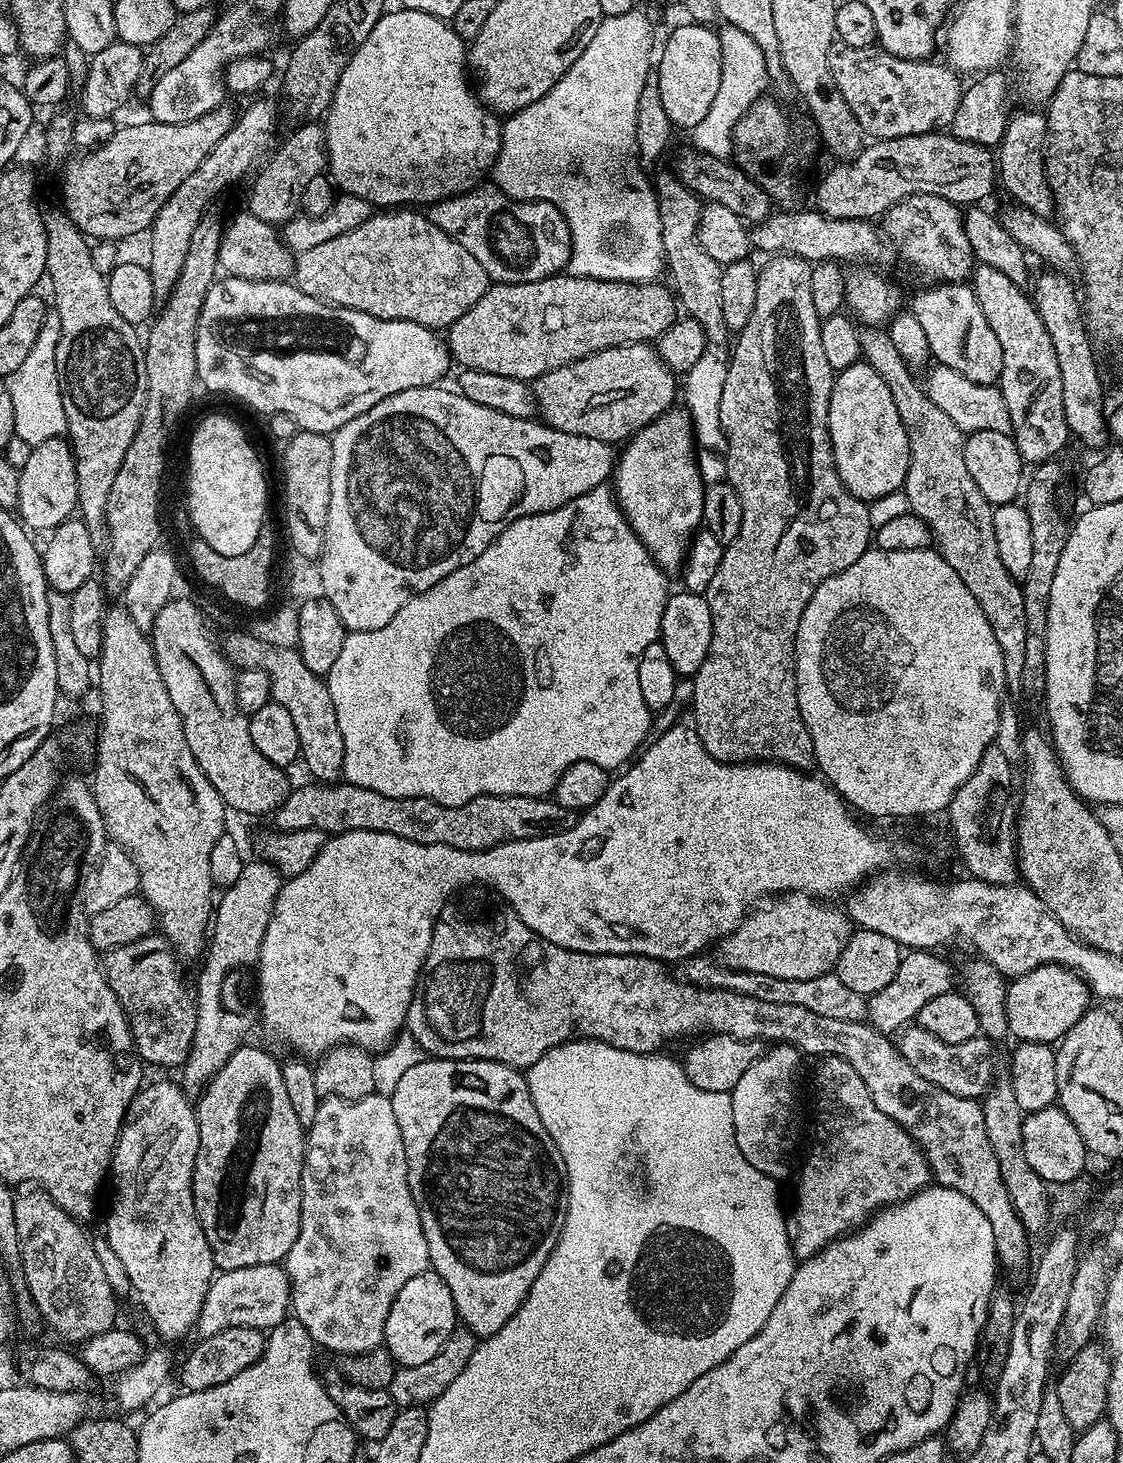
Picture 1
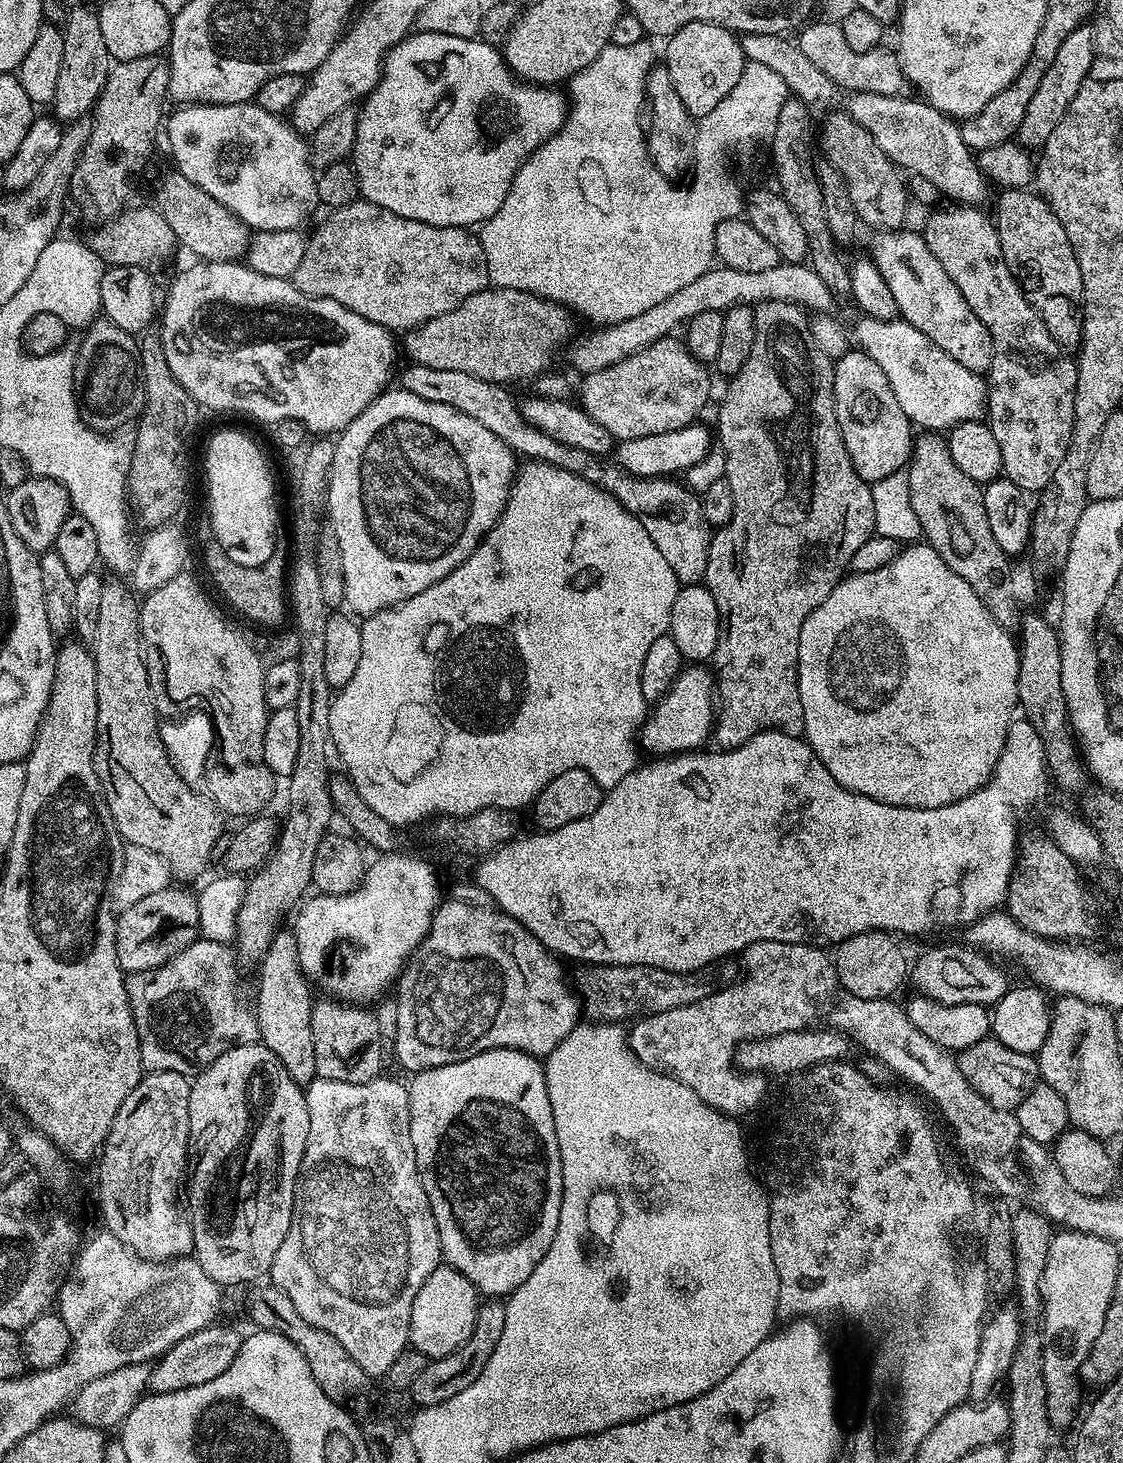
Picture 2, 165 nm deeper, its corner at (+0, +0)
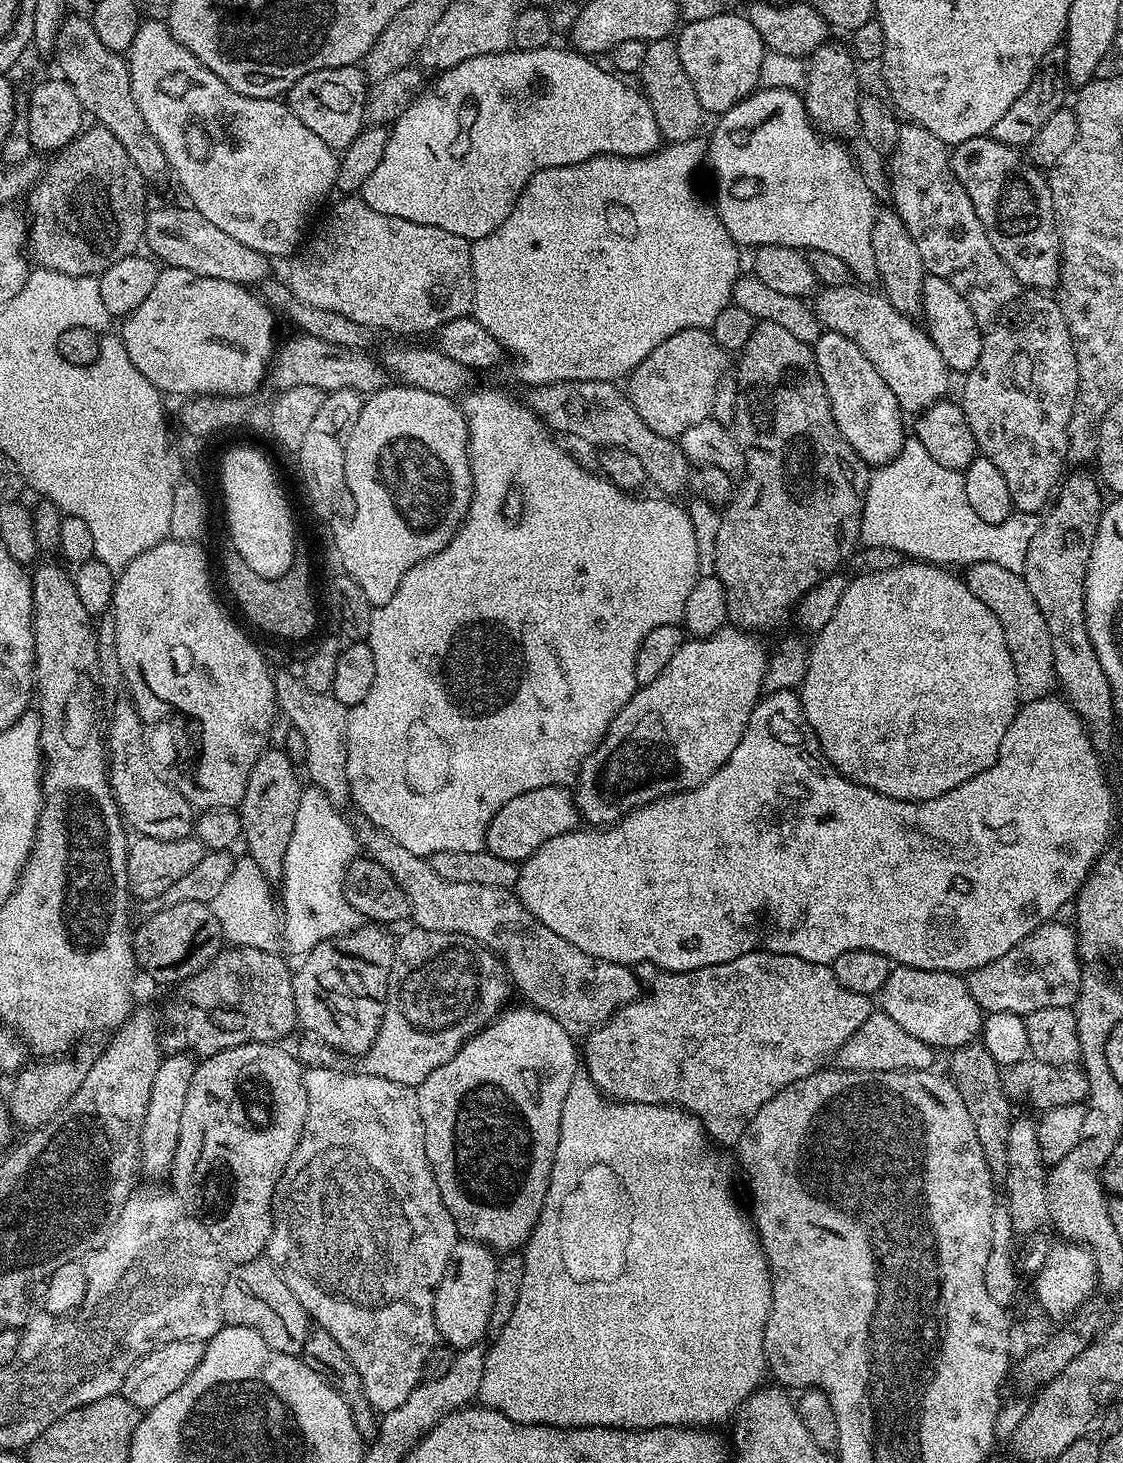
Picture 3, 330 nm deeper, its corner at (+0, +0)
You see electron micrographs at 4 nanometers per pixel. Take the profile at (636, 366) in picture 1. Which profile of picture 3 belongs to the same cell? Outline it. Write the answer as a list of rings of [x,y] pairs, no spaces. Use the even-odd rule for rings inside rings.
[[[709,329],[682,330],[666,338],[666,342],[655,348],[627,377],[628,399],[654,434],[678,438],[690,430],[690,426],[698,426],[698,422],[711,417],[718,382],[726,374],[724,360],[726,353],[714,342]]]

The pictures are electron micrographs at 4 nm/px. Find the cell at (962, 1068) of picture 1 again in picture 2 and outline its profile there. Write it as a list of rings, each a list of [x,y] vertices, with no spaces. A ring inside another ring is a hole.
[[[995,1038],[983,1040],[964,1049],[959,1053],[958,1063],[962,1074],[966,1074],[966,1082],[970,1082],[970,1086],[974,1086],[974,1090],[978,1090],[978,1094],[982,1094],[982,1098],[990,1102],[990,1106],[1003,1112],[1015,1112],[1016,1107],[1042,1080],[1035,1055],[1027,1056],[1018,1050],[1010,1050]]]

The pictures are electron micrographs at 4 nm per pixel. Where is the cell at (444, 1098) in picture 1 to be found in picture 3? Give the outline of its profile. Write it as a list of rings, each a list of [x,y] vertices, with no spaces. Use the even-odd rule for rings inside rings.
[[[509,1007],[503,1014],[497,1016],[487,1028],[483,1028],[472,1039],[467,1040],[458,1050],[458,1054],[454,1054],[454,1058],[450,1058],[450,1062],[438,1066],[438,1070],[434,1070],[430,1074],[430,1078],[426,1078],[415,1089],[418,1114],[422,1114],[422,1126],[426,1130],[426,1158],[430,1162],[432,1173],[438,1182],[442,1202],[454,1218],[457,1233],[463,1239],[485,1244],[487,1248],[500,1254],[523,1249],[532,1236],[550,1182],[550,1170],[554,1162],[556,1143],[560,1133],[562,1102],[566,1102],[566,1094],[570,1094],[570,1082],[574,1082],[574,1078],[578,1075],[578,1044],[574,1037],[566,1030],[562,1030],[562,1026],[558,1026],[558,1022],[554,1022],[554,1018],[550,1018],[550,1014],[541,1012],[539,1008],[523,1007]]]

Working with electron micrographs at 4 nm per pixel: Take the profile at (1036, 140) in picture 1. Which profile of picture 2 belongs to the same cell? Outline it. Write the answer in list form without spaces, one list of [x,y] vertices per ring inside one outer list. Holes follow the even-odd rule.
[[[1085,22],[1074,30],[1074,34],[1066,37],[1066,42],[1062,42],[1050,70],[1046,70],[1034,99],[1022,118],[1018,133],[1019,143],[1025,146],[1043,146],[1046,138],[1050,138],[1051,132],[1054,131],[1054,126],[1062,122],[1062,114],[1070,110],[1070,102],[1074,102],[1074,94],[1078,94],[1078,90],[1082,90],[1082,86],[1090,78],[1090,62],[1094,62],[1094,36],[1093,25]]]

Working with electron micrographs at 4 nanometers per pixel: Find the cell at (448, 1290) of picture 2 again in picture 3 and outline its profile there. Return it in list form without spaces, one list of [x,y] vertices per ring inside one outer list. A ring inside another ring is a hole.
[[[457,1239],[450,1262],[442,1273],[442,1282],[434,1294],[434,1322],[437,1337],[453,1350],[481,1343],[489,1335],[490,1310],[494,1306],[494,1278],[498,1256],[485,1244]]]

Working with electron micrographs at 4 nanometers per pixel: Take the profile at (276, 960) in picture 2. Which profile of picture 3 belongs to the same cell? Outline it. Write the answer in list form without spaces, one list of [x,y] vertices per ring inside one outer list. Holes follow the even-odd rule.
[[[283,747],[265,748],[254,764],[254,770],[250,770],[246,794],[238,805],[242,822],[242,844],[243,847],[248,847],[247,859],[254,861],[270,882],[284,879],[284,859],[286,850],[290,850],[290,838],[302,791],[301,773],[298,768],[296,773],[296,768],[297,765],[285,754]]]

